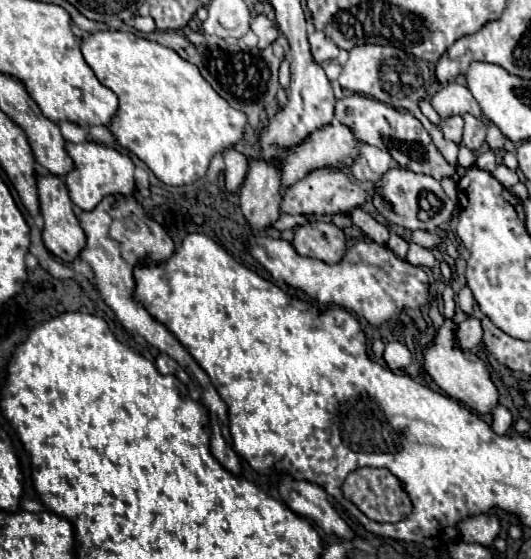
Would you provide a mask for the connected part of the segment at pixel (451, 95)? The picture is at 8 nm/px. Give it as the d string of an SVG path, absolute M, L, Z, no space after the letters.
M447 82L443 84L431 98L431 106L439 112L441 118L449 118L449 116L463 116L463 114L471 114L475 118L483 118L483 122L487 122L485 114L481 112L477 100L471 96L471 92L467 90L467 86L457 84L457 82Z

